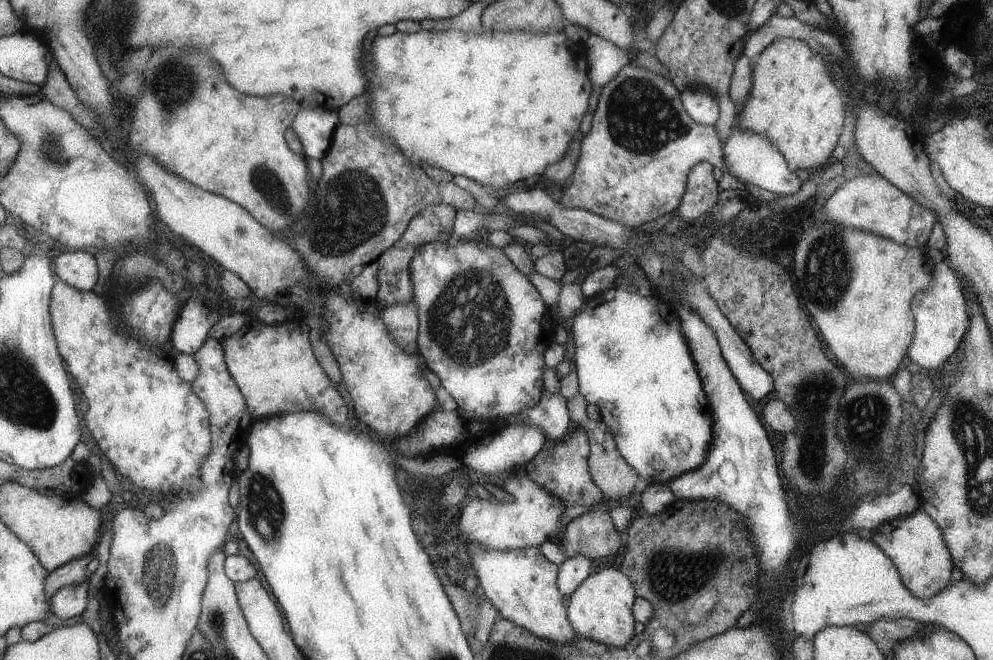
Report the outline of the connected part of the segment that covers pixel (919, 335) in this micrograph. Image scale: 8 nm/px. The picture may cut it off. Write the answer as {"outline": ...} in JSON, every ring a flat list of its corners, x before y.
{"outline":[[944,258,937,266,933,266,931,286,913,296,912,312,915,314,916,324,913,342,909,344,909,362,915,362,925,371,933,370,955,352,967,326,961,282]]}

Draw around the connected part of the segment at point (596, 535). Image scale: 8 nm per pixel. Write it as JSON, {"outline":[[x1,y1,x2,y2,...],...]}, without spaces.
{"outline":[[596,508,582,513,565,526,561,536,563,558,583,552,585,558,596,560,617,552,619,535,609,517,608,508]]}

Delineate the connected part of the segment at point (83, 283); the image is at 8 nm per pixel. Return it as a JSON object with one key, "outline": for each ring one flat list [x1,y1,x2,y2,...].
{"outline":[[72,249,62,252,56,256,54,272,59,280,75,286,81,292,89,292,99,282,99,266,93,255,87,251]]}

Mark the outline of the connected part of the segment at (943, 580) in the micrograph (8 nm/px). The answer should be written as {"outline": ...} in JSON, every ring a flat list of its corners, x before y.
{"outline":[[918,508,907,516,897,516,877,527,872,541,878,545,896,565,901,582,917,598,933,598,949,582,954,568,949,549,941,536,940,526,923,510]]}

